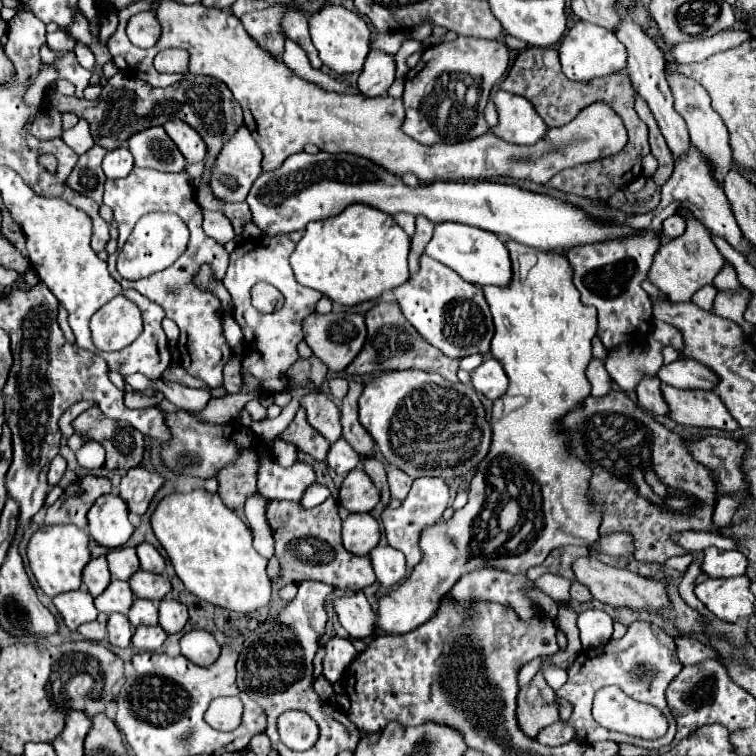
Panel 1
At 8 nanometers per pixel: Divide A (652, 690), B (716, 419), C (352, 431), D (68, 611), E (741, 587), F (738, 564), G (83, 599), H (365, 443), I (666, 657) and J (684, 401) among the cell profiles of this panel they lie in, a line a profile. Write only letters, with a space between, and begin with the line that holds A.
A I
B J
C H
D G
E
F

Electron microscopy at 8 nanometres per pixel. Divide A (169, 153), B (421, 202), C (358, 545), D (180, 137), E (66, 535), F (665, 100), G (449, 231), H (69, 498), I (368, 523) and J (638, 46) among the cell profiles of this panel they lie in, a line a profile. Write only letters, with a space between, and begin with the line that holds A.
A
B
C I
D
E
F J
G
H

